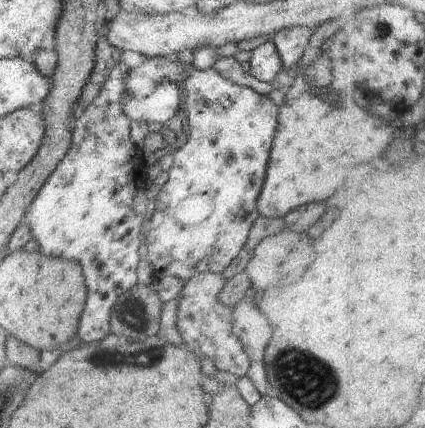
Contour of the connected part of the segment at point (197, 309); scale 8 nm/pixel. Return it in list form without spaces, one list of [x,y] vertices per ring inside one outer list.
[[[201,272],[187,279],[179,295],[176,309],[178,331],[185,344],[185,349],[202,352],[211,357],[215,367],[220,371],[235,373],[237,377],[245,376],[250,366],[250,359],[243,350],[238,337],[232,330],[232,306],[223,305],[217,294],[223,289],[226,280],[221,274]]]

